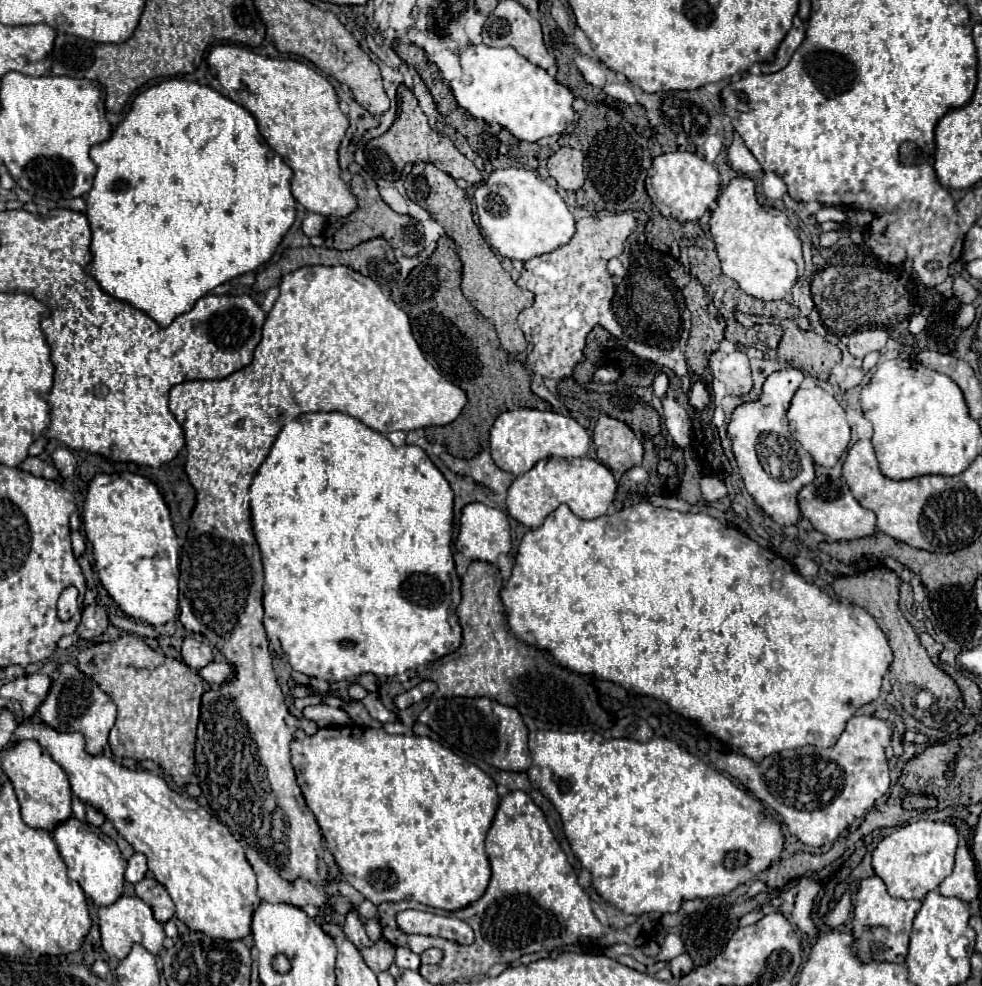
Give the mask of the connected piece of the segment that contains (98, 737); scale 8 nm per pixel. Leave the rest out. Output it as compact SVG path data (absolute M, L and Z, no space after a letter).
M64 662L58 666L58 674L52 678L48 696L38 708L38 718L58 732L80 732L86 738L86 752L100 754L108 744L108 732L116 720L114 700L102 692L102 688L82 674L74 664Z

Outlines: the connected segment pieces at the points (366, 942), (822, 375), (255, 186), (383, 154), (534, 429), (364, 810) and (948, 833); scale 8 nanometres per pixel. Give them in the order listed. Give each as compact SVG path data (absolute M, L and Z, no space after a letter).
M356 906L352 910L348 910L346 918L344 918L344 924L342 924L342 930L346 934L346 938L360 950L360 948L366 948L366 946L372 946L372 940L366 936L364 932L364 922L356 910Z
M780 320L780 324L784 336L778 346L778 360L808 372L816 380L828 380L832 368L842 360L840 348L812 330L800 330L790 320Z
M174 78L174 80L164 80L156 86L150 86L142 94L138 94L136 100L132 102L132 110L126 114L126 118L114 130L112 138L92 146L90 158L98 166L98 172L94 178L94 186L86 196L86 204L88 204L86 216L88 216L90 228L92 228L90 250L94 256L92 264L88 264L88 272L98 280L98 284L104 292L146 312L162 328L170 326L170 322L176 316L194 308L196 300L200 300L202 296L212 292L216 286L220 286L240 274L246 274L250 270L256 270L258 266L268 262L274 256L278 244L282 242L284 234L290 230L290 226L294 224L294 218L296 218L296 200L290 192L292 170L260 136L254 116L240 104L236 104L230 98L216 92L214 88L202 86L198 82Z
M400 86L398 92L400 92L400 94L398 94L398 96L400 96L400 112L398 112L398 118L394 120L392 128L390 128L386 134L370 140L370 142L366 144L366 150L364 150L364 152L366 152L368 166L372 168L372 172L374 172L376 176L388 180L388 182L394 182L394 180L400 178L400 174L402 174L402 170L404 170L406 164L432 162L438 170L450 174L454 180L464 180L464 182L468 182L468 184L472 184L472 186L484 182L480 170L478 170L466 156L462 156L462 154L454 148L452 140L440 136L438 132L434 132L434 130L428 126L428 120L426 120L424 112L420 110L416 96L414 96L406 86Z
M532 408L500 414L490 430L490 454L496 466L506 472L512 472L514 476L528 472L538 460L544 458L582 458L588 454L588 446L590 436L574 418Z
M360 726L320 728L318 734L314 736L306 736L302 730L296 730L290 742L290 750L292 750L292 766L296 770L296 780L302 788L302 794L310 810L316 816L316 822L326 838L328 850L334 854L334 860L340 866L340 872L346 878L346 882L352 884L366 900L378 906L382 902L400 902L400 900L412 898L432 908L460 910L474 904L482 896L482 892L486 890L486 884L490 882L490 862L484 852L484 840L486 840L486 832L490 830L490 824L494 822L500 796L496 792L494 780L488 774L484 774L478 766L468 764L466 760L456 756L452 750L444 748L442 744L430 738L404 736L404 734L392 736L392 734L386 734L382 728L360 728Z
M910 822L886 836L872 852L872 868L880 876L894 898L924 900L928 892L938 890L942 880L954 868L954 852L958 848L958 832L948 822Z

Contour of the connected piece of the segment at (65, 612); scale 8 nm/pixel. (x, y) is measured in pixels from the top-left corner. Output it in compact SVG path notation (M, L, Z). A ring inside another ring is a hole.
M74 586L66 588L60 594L60 598L58 598L58 618L60 620L70 620L70 616L74 616L74 612L78 608L76 598L78 598L78 590Z

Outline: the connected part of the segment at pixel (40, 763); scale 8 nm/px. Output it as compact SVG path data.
M22 740L6 746L2 750L2 770L10 778L20 808L22 820L30 828L52 832L62 820L70 820L72 816L72 790L66 772L52 760L52 756L34 740Z

